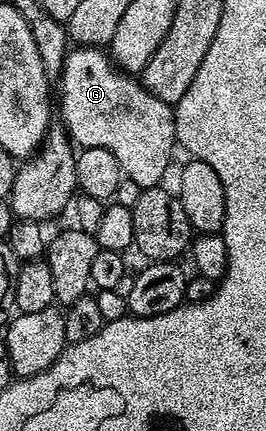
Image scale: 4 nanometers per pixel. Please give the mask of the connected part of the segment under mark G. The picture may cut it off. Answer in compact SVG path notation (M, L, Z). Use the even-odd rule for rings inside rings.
M94 46L68 49L57 85L57 114L63 117L61 125L76 147L105 148L113 152L122 177L133 180L140 188L155 188L162 183L159 181L171 162L171 149L177 146L175 112L168 103L157 100L157 96L144 88L142 81L124 74L102 49Z

